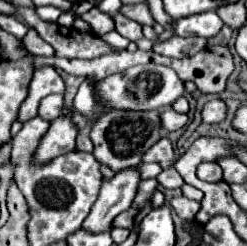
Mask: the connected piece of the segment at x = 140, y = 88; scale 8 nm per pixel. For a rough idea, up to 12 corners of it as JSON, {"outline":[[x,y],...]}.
{"outline":[[143,64],[97,80],[93,116],[107,110],[161,110],[183,92],[167,66]]}

